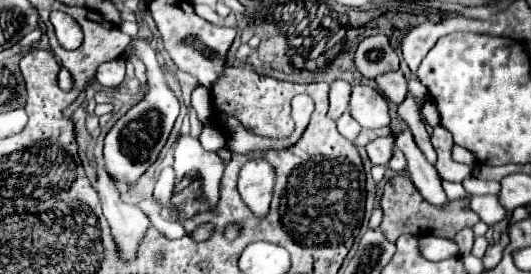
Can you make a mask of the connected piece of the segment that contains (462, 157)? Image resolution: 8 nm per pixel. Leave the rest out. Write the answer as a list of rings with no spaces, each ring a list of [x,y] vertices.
[[[454,144],[454,148],[452,148],[452,158],[454,158],[456,162],[468,164],[468,166],[476,166],[476,158],[474,158],[474,154],[470,154],[470,150],[460,148],[460,146],[456,146],[456,144]]]

